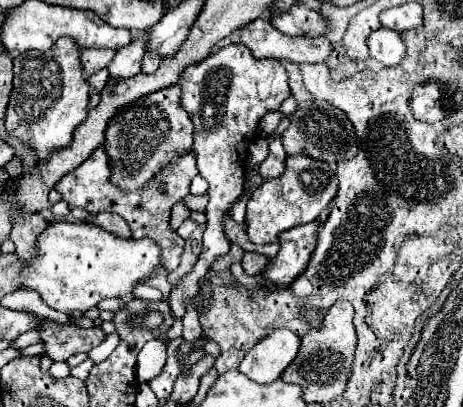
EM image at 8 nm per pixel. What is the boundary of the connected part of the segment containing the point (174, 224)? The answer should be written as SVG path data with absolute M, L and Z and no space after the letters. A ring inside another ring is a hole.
M185 202L175 204L171 208L171 228L177 230L185 220L189 220L189 214L191 214L191 210L189 210L189 206Z

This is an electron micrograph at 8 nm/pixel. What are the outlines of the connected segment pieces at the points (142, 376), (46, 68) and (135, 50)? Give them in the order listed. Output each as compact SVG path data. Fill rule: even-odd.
M159 340L145 342L145 346L141 348L141 352L137 356L137 380L139 382L151 380L163 370L165 358L167 358L165 350L167 350L167 346Z
M61 38L49 48L49 52L37 52L29 50L19 54L13 60L13 74L15 74L15 90L11 92L11 102L7 106L5 114L5 128L21 138L21 142L29 144L33 152L39 156L39 160L45 160L53 150L63 148L71 142L73 130L85 122L85 116L89 112L89 84L83 78L81 68L81 50L77 50L77 44L73 44L73 38Z
M141 32L137 38L133 38L133 44L127 44L125 48L117 50L117 56L107 66L111 76L129 78L133 74L141 72L141 60L145 56L145 40L149 40L149 32Z

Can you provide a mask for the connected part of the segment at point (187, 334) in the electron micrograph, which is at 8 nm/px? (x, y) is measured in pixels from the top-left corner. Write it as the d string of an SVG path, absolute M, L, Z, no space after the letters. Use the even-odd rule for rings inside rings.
M189 306L187 308L187 314L185 314L185 318L183 318L183 340L197 340L199 336L201 336L201 324L199 324L199 320L197 320L197 312L195 312L195 308L193 306Z

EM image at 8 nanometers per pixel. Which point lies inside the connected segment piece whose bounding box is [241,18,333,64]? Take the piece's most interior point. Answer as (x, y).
(264, 41)

